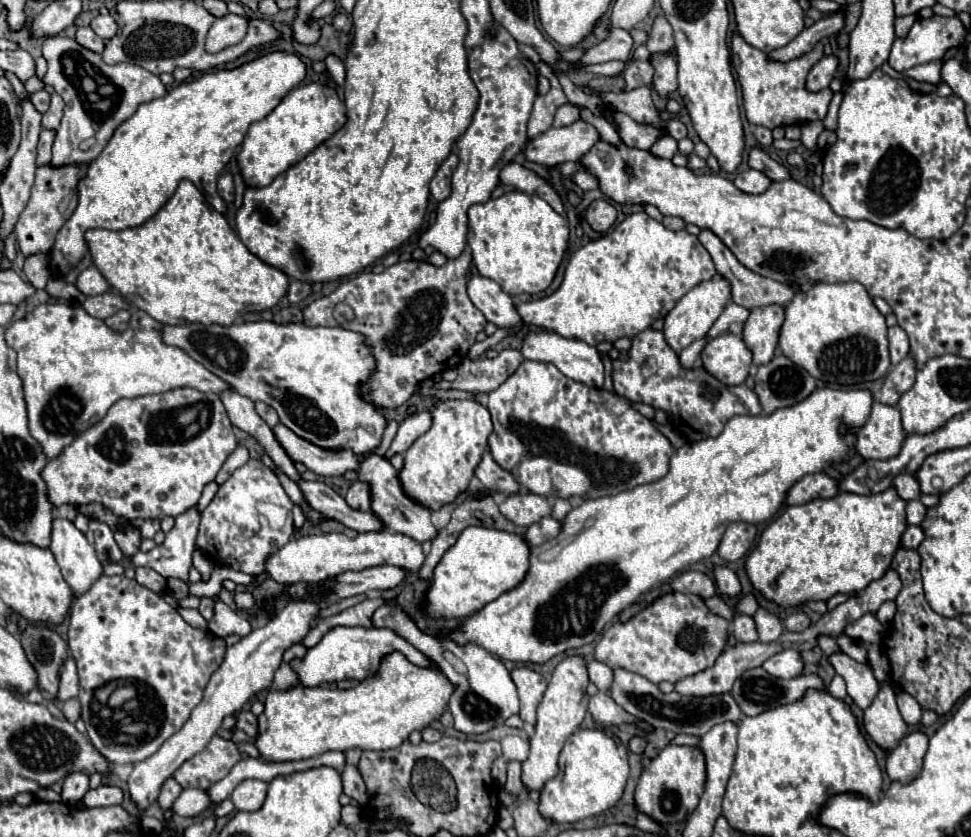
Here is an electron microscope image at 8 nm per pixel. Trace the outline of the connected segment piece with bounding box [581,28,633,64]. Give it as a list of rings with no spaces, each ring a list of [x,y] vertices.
[[[613,28],[609,38],[597,44],[595,48],[587,50],[581,58],[583,64],[593,64],[593,62],[607,62],[607,60],[621,60],[625,62],[631,54],[633,48],[633,38],[629,30],[623,28]]]

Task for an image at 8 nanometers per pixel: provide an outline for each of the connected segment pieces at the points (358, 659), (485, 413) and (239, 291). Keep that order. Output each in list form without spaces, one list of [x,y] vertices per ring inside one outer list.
[[[337,626],[337,628],[329,630],[317,646],[309,648],[303,660],[295,660],[295,664],[291,664],[291,668],[299,674],[299,680],[303,686],[317,686],[317,684],[339,682],[339,680],[347,680],[347,678],[365,680],[365,678],[377,674],[381,660],[385,656],[389,656],[391,652],[401,652],[415,666],[421,666],[421,668],[433,666],[429,656],[425,656],[423,652],[413,648],[407,640],[397,636],[393,630],[363,628],[363,626],[355,626],[355,628]]]
[[[441,400],[431,408],[433,424],[405,452],[405,466],[399,472],[403,490],[419,504],[439,510],[467,492],[475,464],[487,450],[487,438],[493,432],[489,410],[477,400]]]
[[[183,180],[167,204],[145,224],[119,232],[89,230],[85,240],[95,266],[111,288],[131,306],[145,310],[153,320],[169,326],[185,326],[193,322],[229,326],[237,320],[237,314],[275,308],[289,288],[289,276],[251,254],[241,238],[231,230],[225,216],[211,208],[205,196],[189,180]]]

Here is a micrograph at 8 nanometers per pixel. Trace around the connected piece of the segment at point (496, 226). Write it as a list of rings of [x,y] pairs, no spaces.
[[[515,190],[469,208],[467,244],[473,252],[473,264],[481,276],[495,280],[505,294],[547,290],[563,260],[567,242],[567,220],[537,194]]]

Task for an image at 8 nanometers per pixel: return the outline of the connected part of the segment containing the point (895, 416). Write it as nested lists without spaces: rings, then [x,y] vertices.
[[[873,402],[871,416],[863,426],[851,428],[847,424],[841,424],[839,432],[843,436],[853,434],[857,454],[875,460],[887,460],[891,456],[897,456],[905,440],[899,410],[881,402]]]

